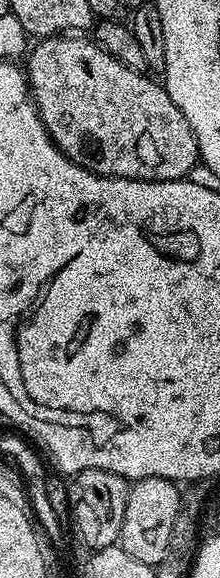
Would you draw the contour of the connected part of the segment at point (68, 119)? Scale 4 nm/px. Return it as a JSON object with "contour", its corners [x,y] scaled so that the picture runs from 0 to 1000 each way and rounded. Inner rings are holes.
{"contour":[[[359,59],[223,62],[182,67],[164,76],[177,78],[164,83],[155,78],[118,99],[118,104],[127,102],[123,111],[114,109],[123,149],[141,154],[141,170],[159,175],[159,189],[177,192],[177,201],[195,208],[200,218],[214,220],[214,230],[227,232],[232,242],[318,277],[441,299],[445,304],[527,304],[555,311],[823,311],[864,299],[868,289],[905,277],[905,254],[841,197],[823,197],[823,190],[805,190],[786,170],[768,170],[755,151],[727,140],[718,145],[714,140],[682,138],[682,130],[573,118],[550,107],[532,107],[532,100],[495,95],[459,78],[436,76],[427,67],[382,66]]]}

